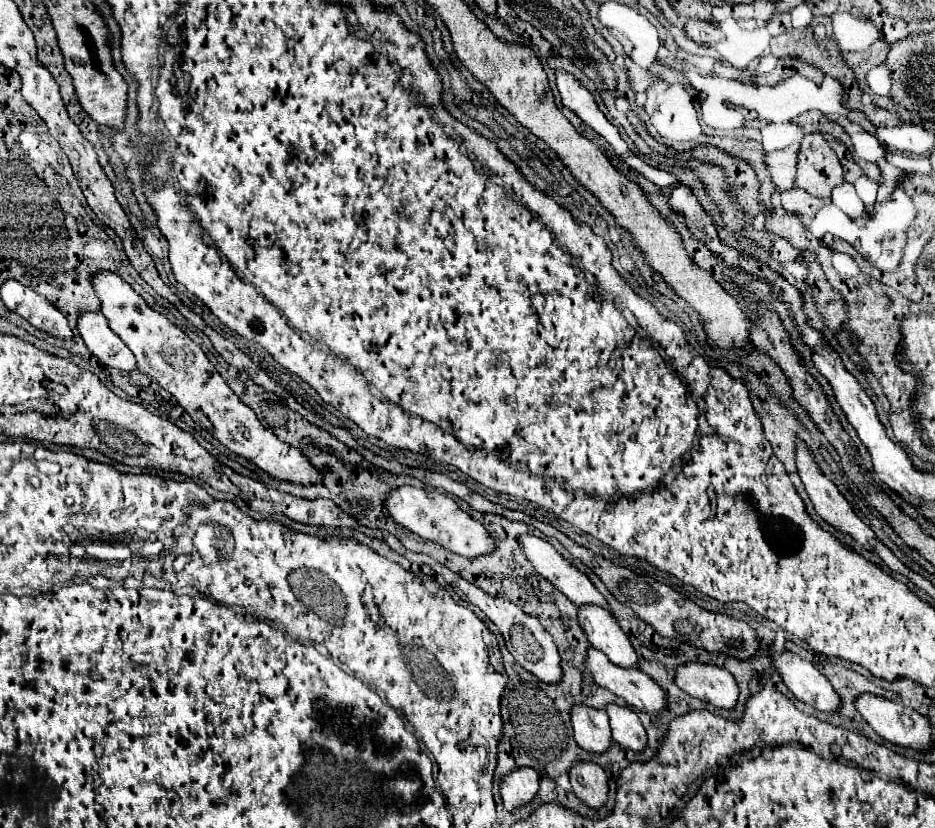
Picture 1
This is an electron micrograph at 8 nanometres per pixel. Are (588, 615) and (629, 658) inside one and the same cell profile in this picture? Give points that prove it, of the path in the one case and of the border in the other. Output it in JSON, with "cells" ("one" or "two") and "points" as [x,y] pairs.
{"cells":"one","points":[[612,635]]}

